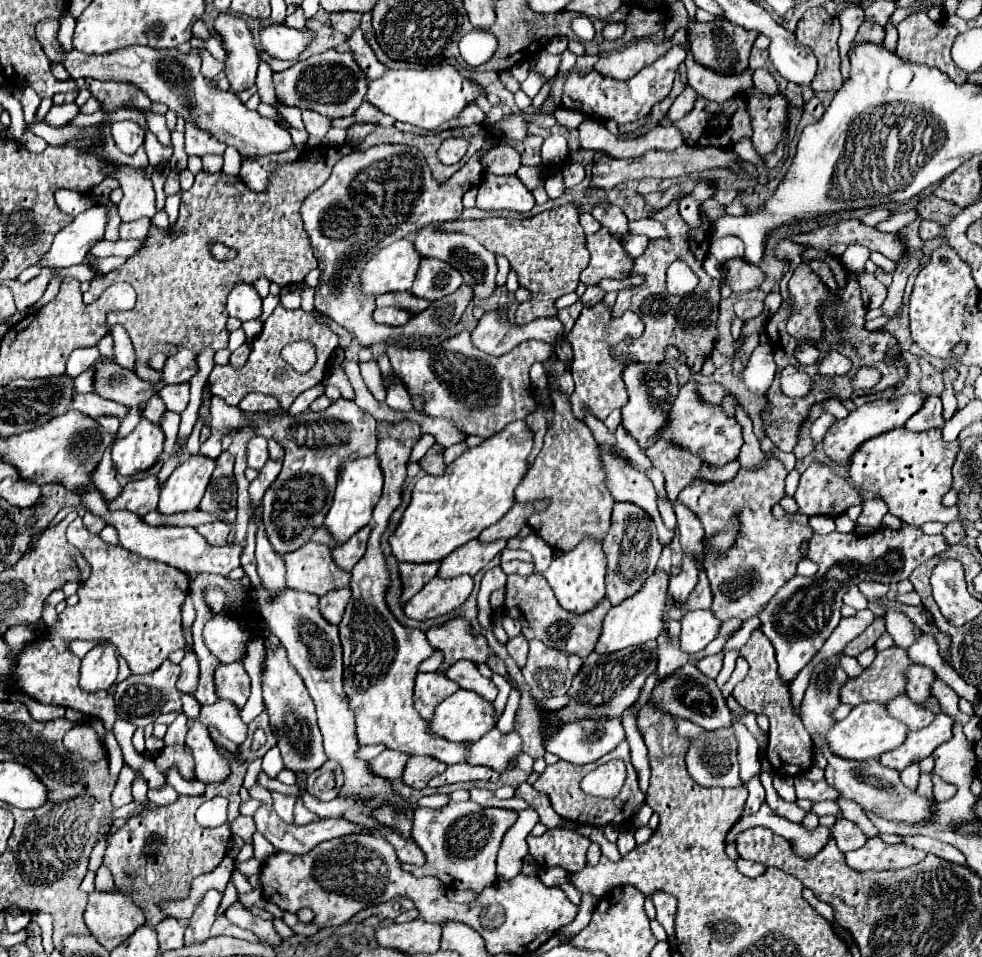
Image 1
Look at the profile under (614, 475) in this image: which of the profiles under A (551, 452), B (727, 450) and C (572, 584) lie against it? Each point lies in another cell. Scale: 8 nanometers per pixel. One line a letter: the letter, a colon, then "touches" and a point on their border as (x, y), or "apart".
A: touches (604, 474)
B: apart
C: apart

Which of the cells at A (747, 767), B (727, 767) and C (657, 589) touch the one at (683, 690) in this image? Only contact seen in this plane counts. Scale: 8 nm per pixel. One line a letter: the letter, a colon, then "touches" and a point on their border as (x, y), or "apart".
A: touches (729, 711)
B: touches (719, 728)
C: apart

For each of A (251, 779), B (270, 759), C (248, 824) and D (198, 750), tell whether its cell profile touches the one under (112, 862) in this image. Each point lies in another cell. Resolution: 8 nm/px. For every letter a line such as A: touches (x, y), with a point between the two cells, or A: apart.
A: touches (247, 769)
B: touches (267, 752)
C: touches (230, 826)
D: touches (226, 762)

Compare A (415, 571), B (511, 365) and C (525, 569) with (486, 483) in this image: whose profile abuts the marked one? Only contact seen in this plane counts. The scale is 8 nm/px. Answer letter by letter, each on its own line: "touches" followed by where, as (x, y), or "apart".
A: touches (421, 562)
B: touches (504, 427)
C: apart

